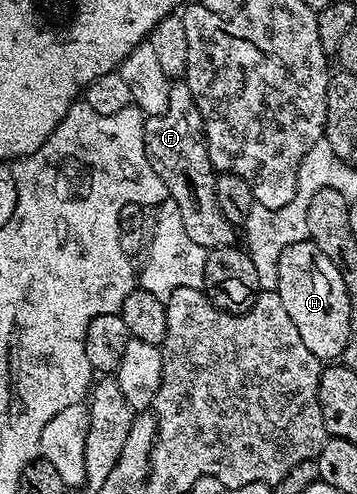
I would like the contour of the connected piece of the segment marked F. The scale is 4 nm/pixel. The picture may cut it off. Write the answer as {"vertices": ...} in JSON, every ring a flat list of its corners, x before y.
{"vertices":[[184,80,171,81,168,108,146,118,144,148,148,164,152,164,152,172,156,172,160,180,164,180,168,197,180,208,184,231,188,232,189,239,207,252,221,246,235,245,236,227,222,215,216,204,216,171,208,156,204,124,192,100,192,92]]}

